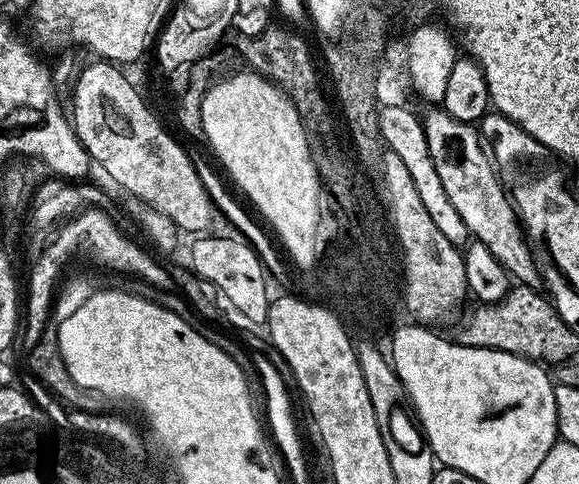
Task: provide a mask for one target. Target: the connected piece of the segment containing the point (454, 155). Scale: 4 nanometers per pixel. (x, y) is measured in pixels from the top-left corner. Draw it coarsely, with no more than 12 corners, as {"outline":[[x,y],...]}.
{"outline":[[423,115],[427,149],[470,236],[518,284],[531,244],[474,124]]}

